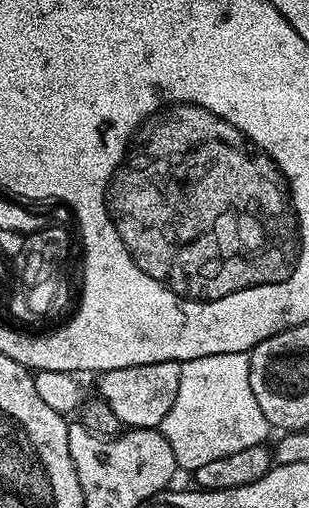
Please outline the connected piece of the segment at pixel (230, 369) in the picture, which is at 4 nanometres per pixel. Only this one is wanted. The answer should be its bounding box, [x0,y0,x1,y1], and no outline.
[161,352,273,472]

